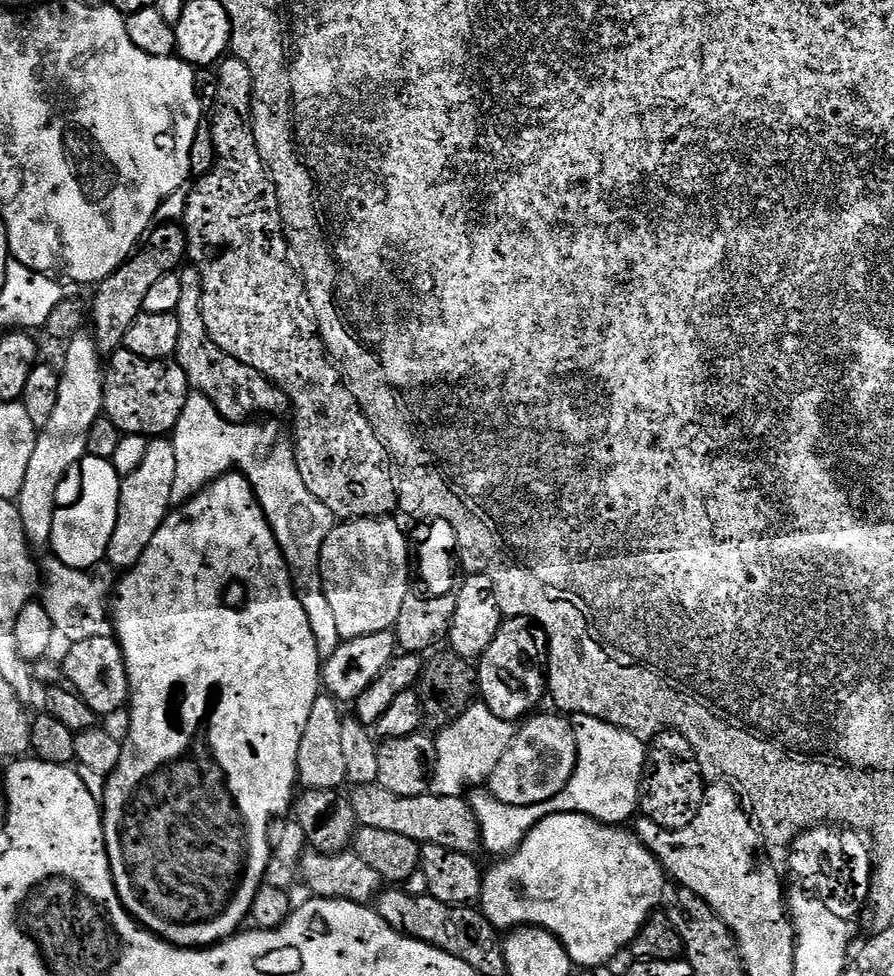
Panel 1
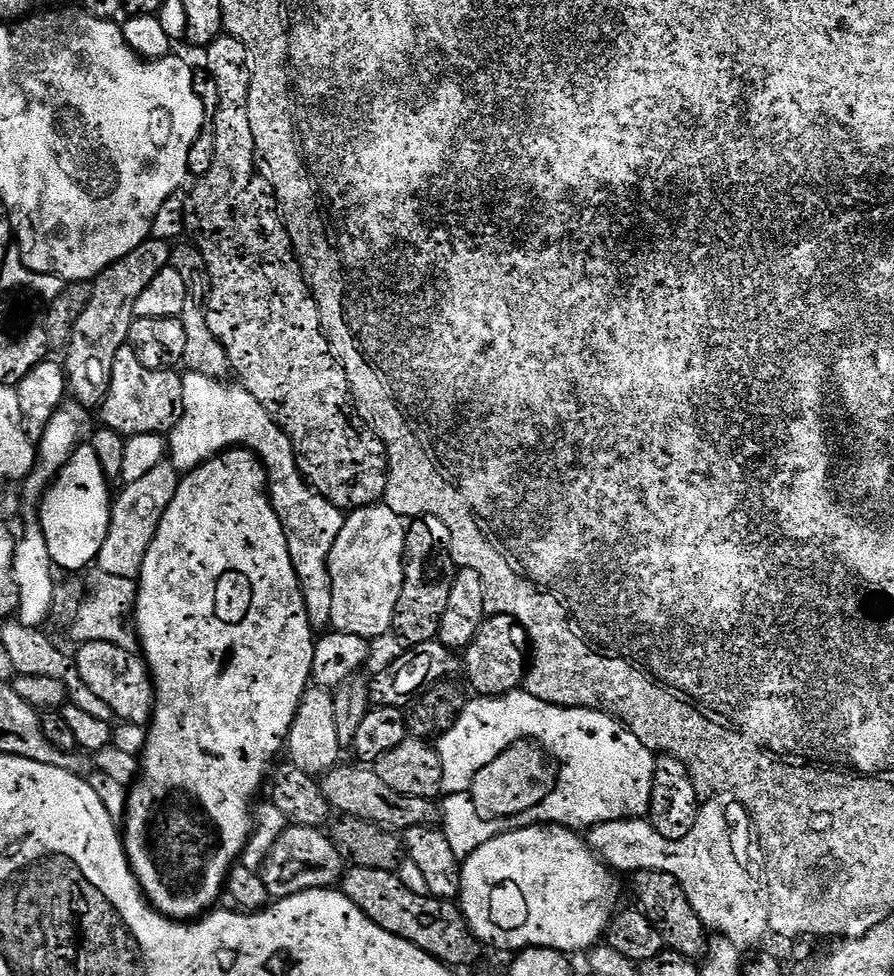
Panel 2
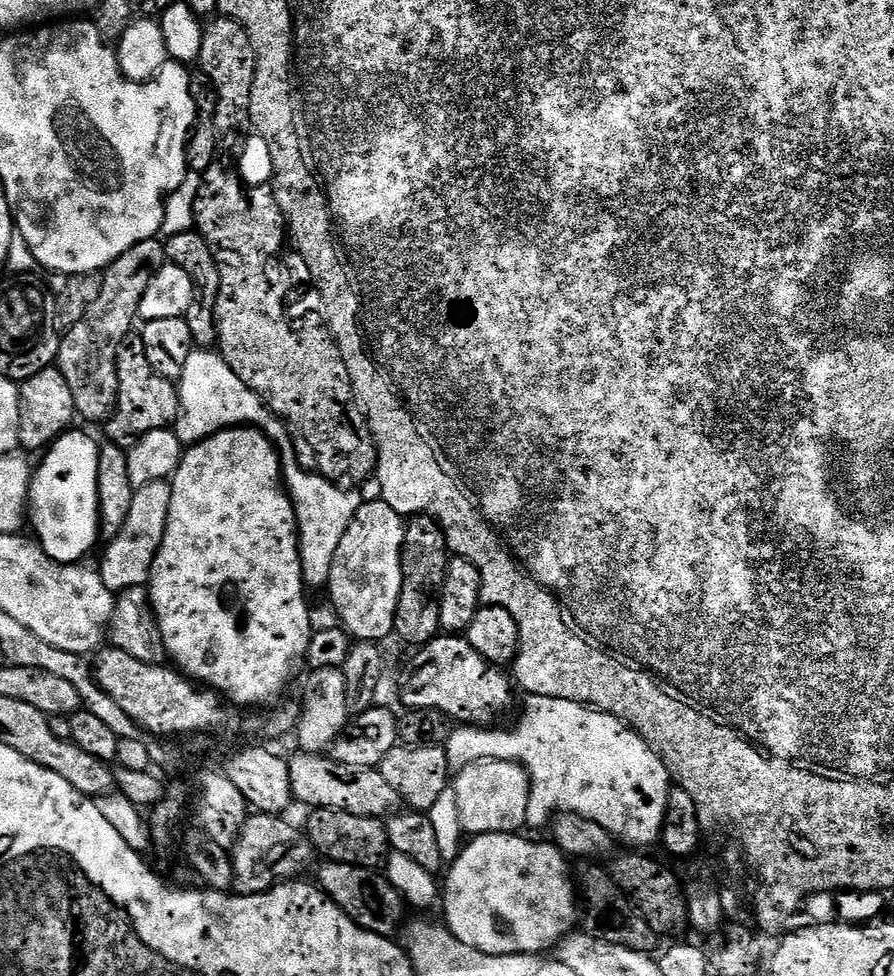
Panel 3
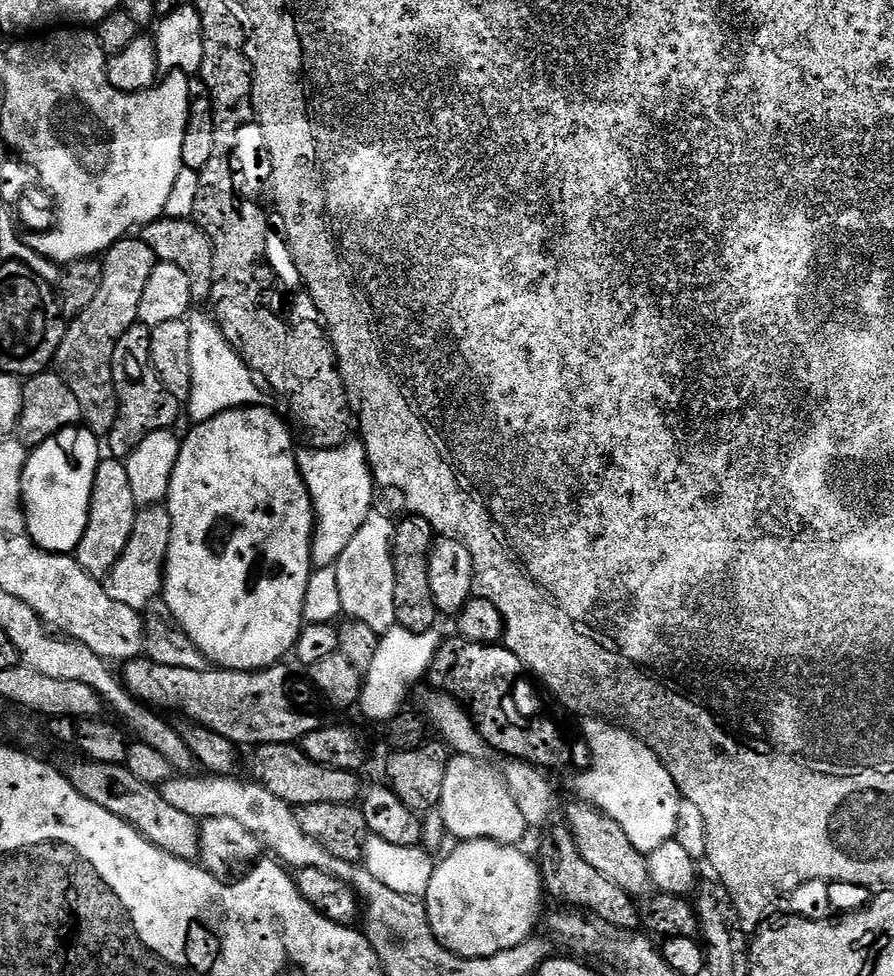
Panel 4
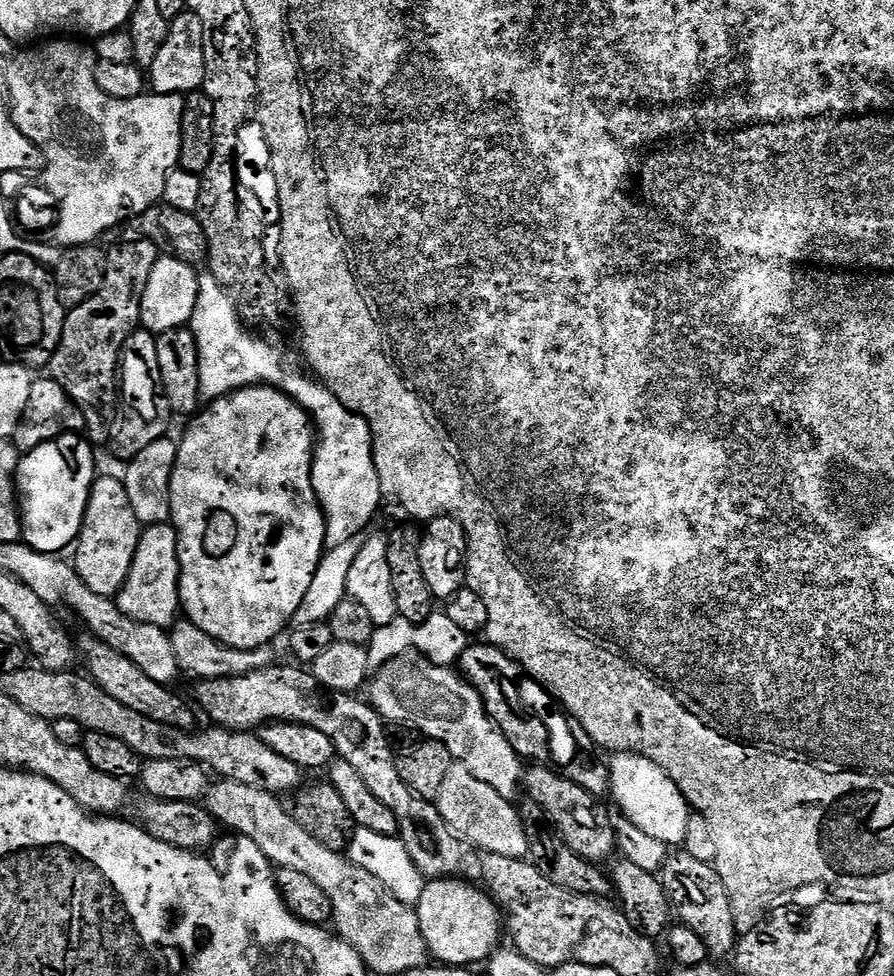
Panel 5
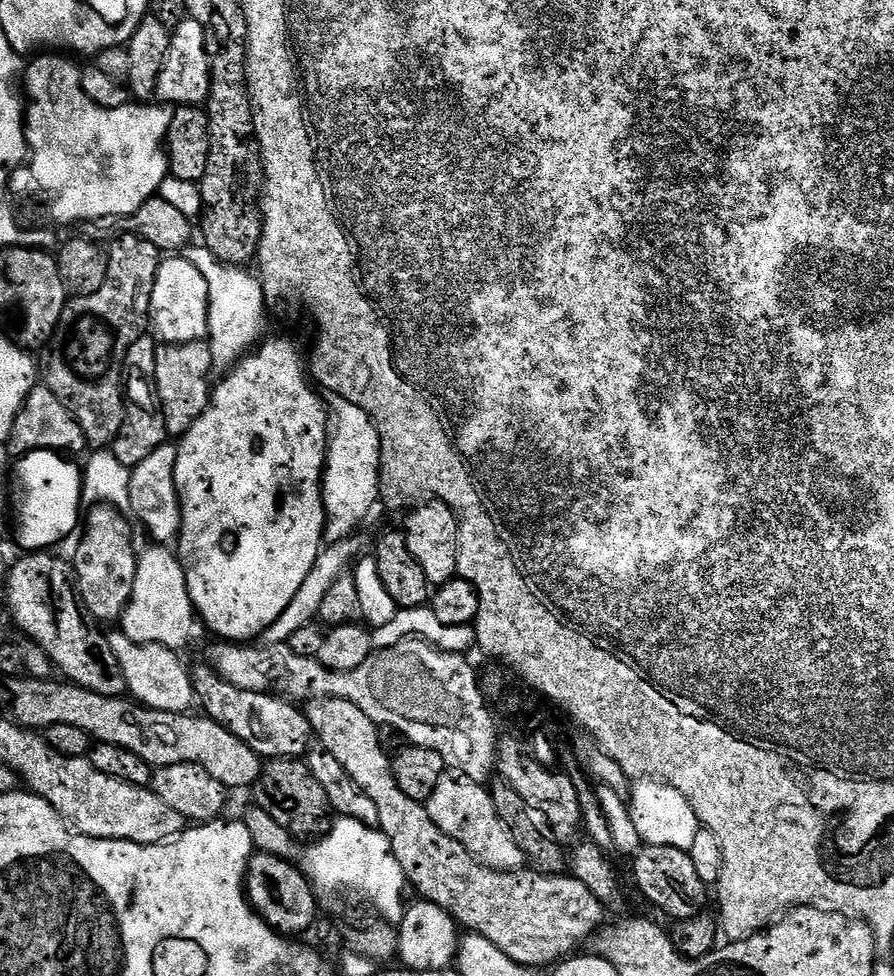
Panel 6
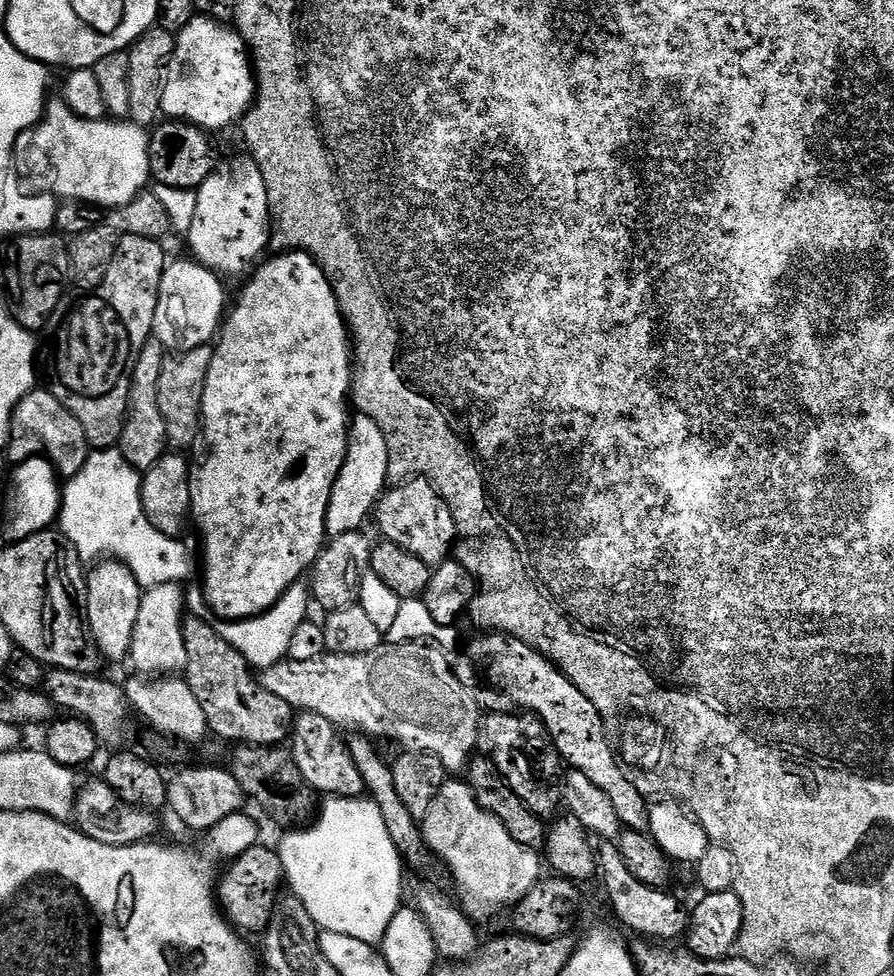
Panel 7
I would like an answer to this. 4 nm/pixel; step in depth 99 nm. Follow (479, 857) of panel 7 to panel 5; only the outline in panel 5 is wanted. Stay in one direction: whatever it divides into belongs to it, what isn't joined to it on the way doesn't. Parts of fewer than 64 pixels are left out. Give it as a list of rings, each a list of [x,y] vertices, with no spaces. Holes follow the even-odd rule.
[[[458,762],[453,763],[450,774],[446,774],[446,782],[442,782],[438,807],[440,818],[447,822],[449,828],[475,848],[515,860],[529,855],[528,831],[524,828],[517,805],[502,798],[502,794],[486,786],[486,782],[478,782],[478,778],[474,778],[474,774],[467,772]]]

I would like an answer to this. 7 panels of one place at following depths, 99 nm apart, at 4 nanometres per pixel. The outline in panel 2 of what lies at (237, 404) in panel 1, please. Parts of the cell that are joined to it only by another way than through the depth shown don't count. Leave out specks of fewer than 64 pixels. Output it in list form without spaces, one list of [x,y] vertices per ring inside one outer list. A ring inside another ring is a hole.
[[[177,243],[173,247],[172,263],[170,265],[171,268],[182,274],[182,278],[186,282],[186,306],[179,317],[182,326],[186,330],[186,350],[184,351],[182,364],[187,371],[206,374],[215,380],[224,380],[230,372],[228,355],[222,346],[222,342],[218,342],[218,338],[214,338],[214,334],[208,325],[206,311],[206,301],[210,291],[208,263],[195,243],[182,243]]]

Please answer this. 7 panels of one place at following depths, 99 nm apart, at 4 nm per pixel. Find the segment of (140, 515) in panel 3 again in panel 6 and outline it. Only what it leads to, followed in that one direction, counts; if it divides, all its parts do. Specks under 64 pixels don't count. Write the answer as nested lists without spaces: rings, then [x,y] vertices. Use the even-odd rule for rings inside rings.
[[[152,546],[139,553],[132,600],[124,607],[119,627],[139,644],[157,644],[173,650],[181,650],[192,636],[194,609],[186,586],[184,565],[177,553],[168,546]]]

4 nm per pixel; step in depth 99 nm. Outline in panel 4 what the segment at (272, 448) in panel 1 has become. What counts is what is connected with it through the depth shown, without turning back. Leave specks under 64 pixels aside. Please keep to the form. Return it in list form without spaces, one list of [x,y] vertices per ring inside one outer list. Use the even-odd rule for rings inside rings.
[[[193,311],[187,317],[190,330],[190,394],[186,401],[189,421],[209,420],[231,408],[247,408],[261,403],[257,377],[247,362],[232,348],[211,315]],[[352,438],[339,448],[317,447],[316,452],[308,456],[308,464],[303,465],[304,485],[312,499],[312,511],[316,514],[316,522],[312,534],[312,567],[330,568],[350,546],[350,538],[358,534],[362,522],[374,511],[372,505],[372,470],[368,466],[368,455],[363,443]]]

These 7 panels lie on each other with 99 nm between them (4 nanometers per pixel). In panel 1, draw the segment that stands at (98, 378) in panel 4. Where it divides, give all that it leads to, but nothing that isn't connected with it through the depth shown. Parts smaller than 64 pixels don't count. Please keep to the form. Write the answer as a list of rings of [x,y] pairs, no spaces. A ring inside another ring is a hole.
[[[166,223],[153,227],[149,231],[146,239],[143,241],[142,250],[128,257],[122,266],[118,266],[118,270],[114,270],[106,279],[100,281],[95,289],[96,297],[93,298],[92,304],[90,300],[90,312],[96,315],[96,328],[98,333],[98,347],[101,353],[111,354],[117,352],[124,343],[126,338],[126,330],[130,330],[130,326],[134,326],[134,318],[138,318],[144,311],[144,303],[146,302],[146,293],[159,282],[161,278],[166,278],[166,274],[176,272],[177,269],[185,263],[188,255],[188,234],[184,231],[179,223]]]

